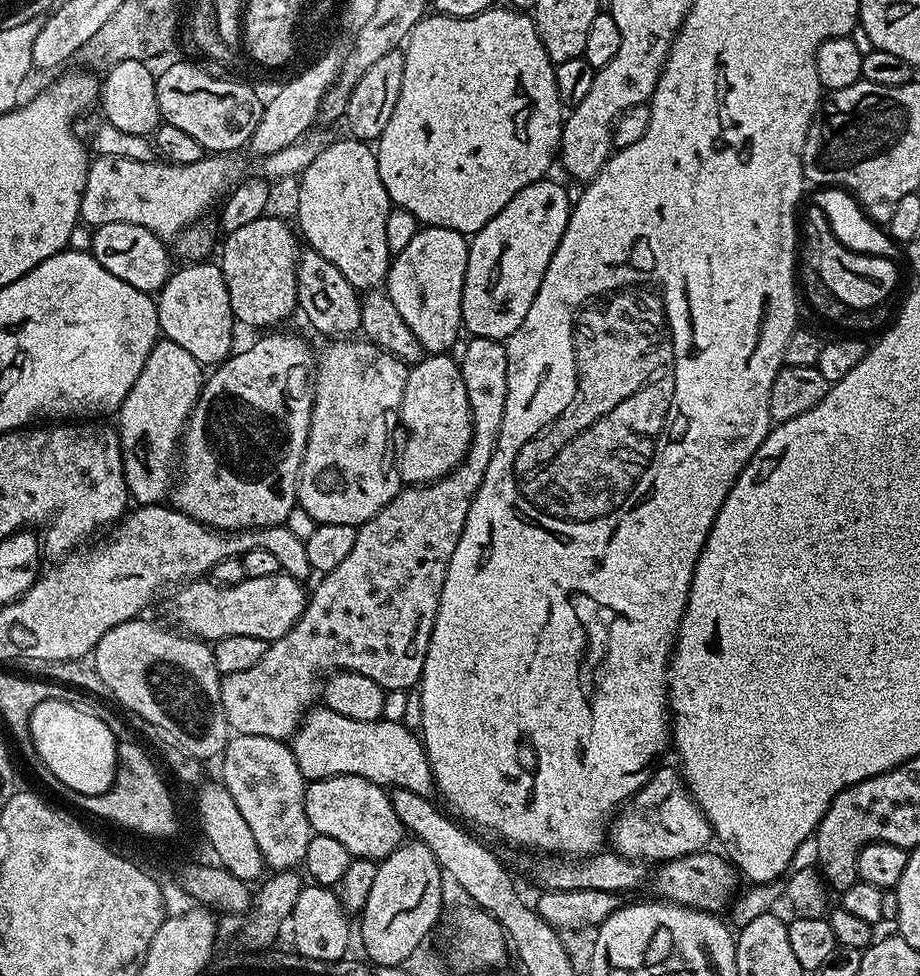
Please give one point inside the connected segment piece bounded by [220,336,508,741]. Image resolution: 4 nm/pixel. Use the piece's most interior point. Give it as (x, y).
(373, 614)

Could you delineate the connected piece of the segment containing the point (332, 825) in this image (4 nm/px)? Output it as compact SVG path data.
M331 776L325 780L314 780L305 790L305 812L311 831L318 835L329 835L349 851L352 858L379 862L386 859L400 844L405 843L406 829L394 814L388 792L381 785L370 782L361 776Z

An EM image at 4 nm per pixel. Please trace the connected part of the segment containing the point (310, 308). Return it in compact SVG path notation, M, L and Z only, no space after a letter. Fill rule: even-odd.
M305 247L298 256L296 270L296 303L299 311L304 311L308 324L316 332L328 336L324 338L348 338L360 332L360 301L358 290L348 281L346 274L326 262L322 254Z

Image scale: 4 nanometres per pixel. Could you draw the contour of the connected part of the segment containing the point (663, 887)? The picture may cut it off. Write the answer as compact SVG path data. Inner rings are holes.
M705 850L703 852L695 852L694 854L686 854L682 858L663 861L657 867L660 869L657 870L656 877L652 880L652 888L660 895L657 897L661 901L670 904L681 904L687 908L696 908L700 912L723 913L723 908L725 907L725 911L733 903L734 897L738 892L736 890L736 876L738 880L737 869L725 857L724 860L720 856L715 856L712 850Z

